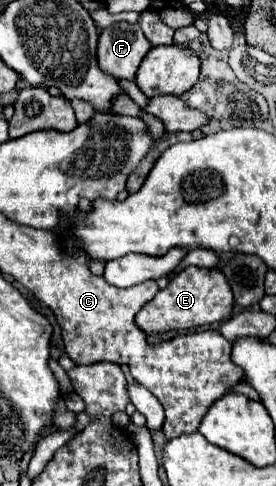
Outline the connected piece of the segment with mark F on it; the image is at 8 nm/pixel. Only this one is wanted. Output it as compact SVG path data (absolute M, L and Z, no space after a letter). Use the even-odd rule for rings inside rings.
M116 22L100 32L98 64L118 80L134 80L136 70L150 48L152 44L138 24Z

